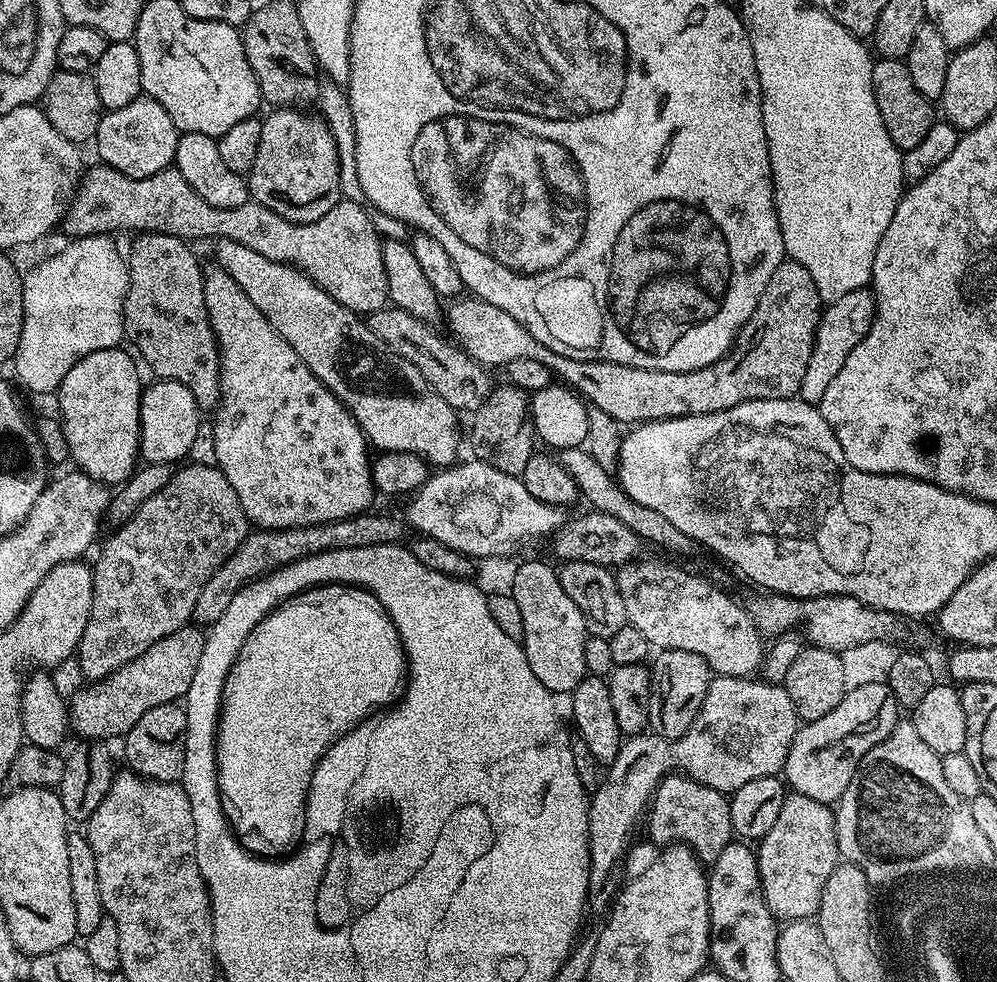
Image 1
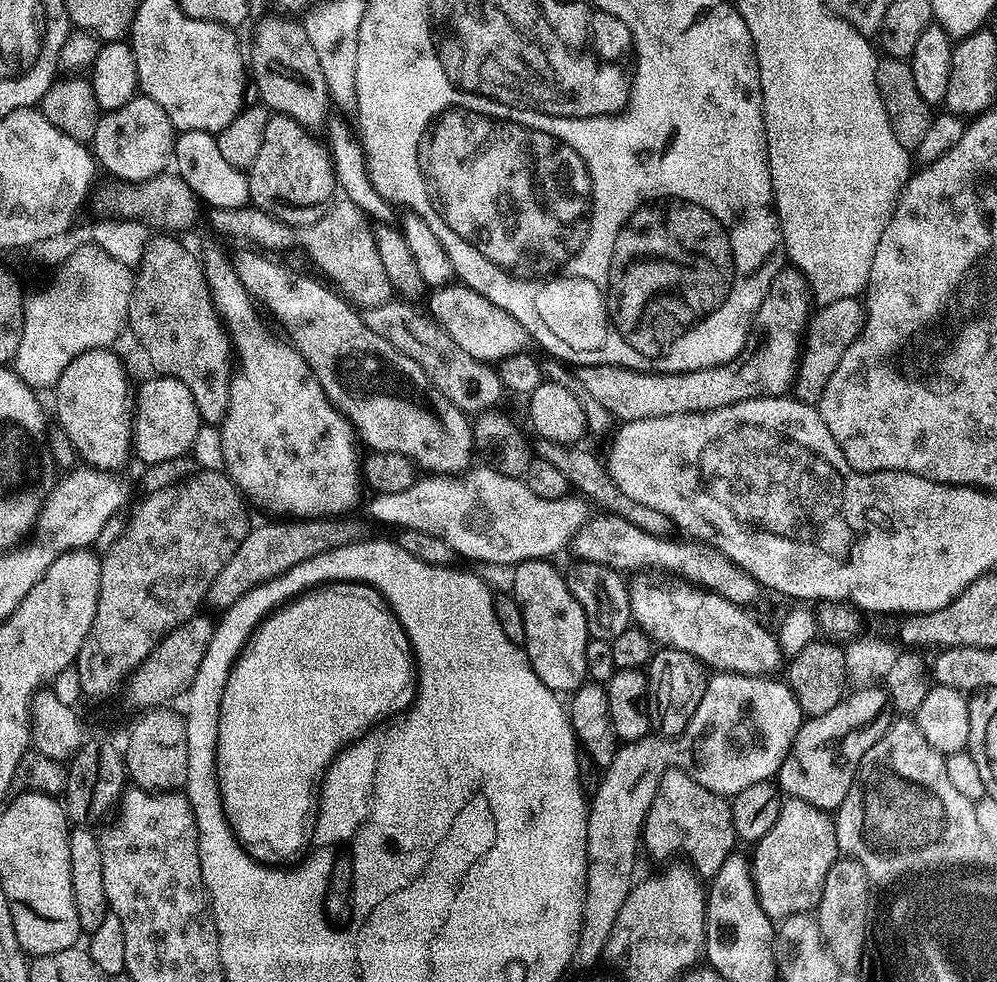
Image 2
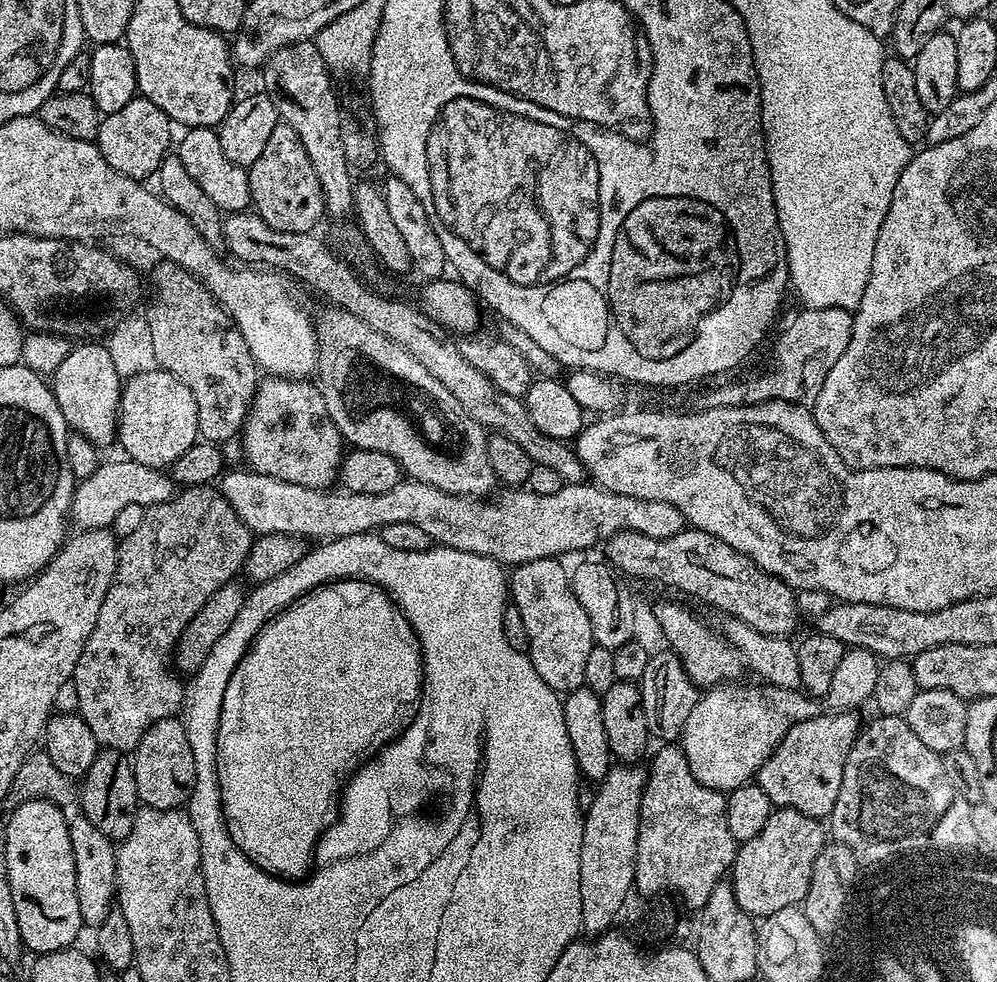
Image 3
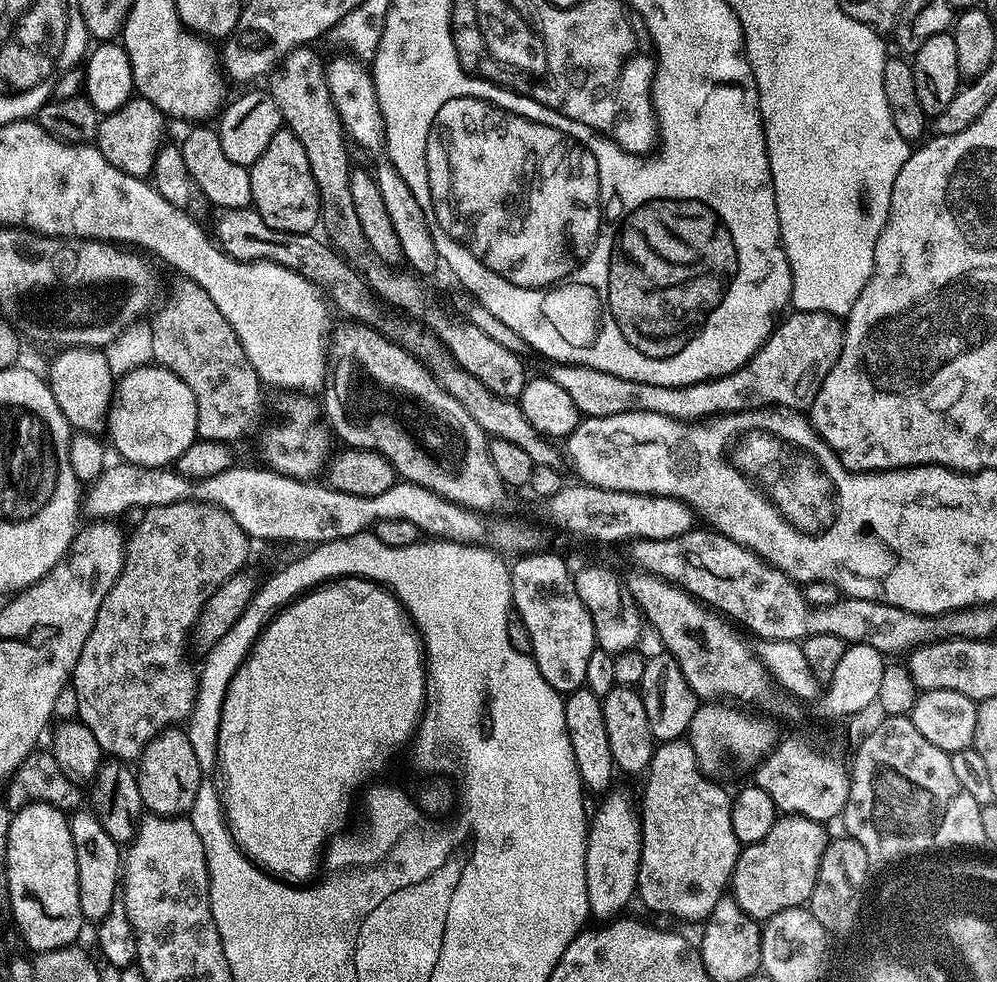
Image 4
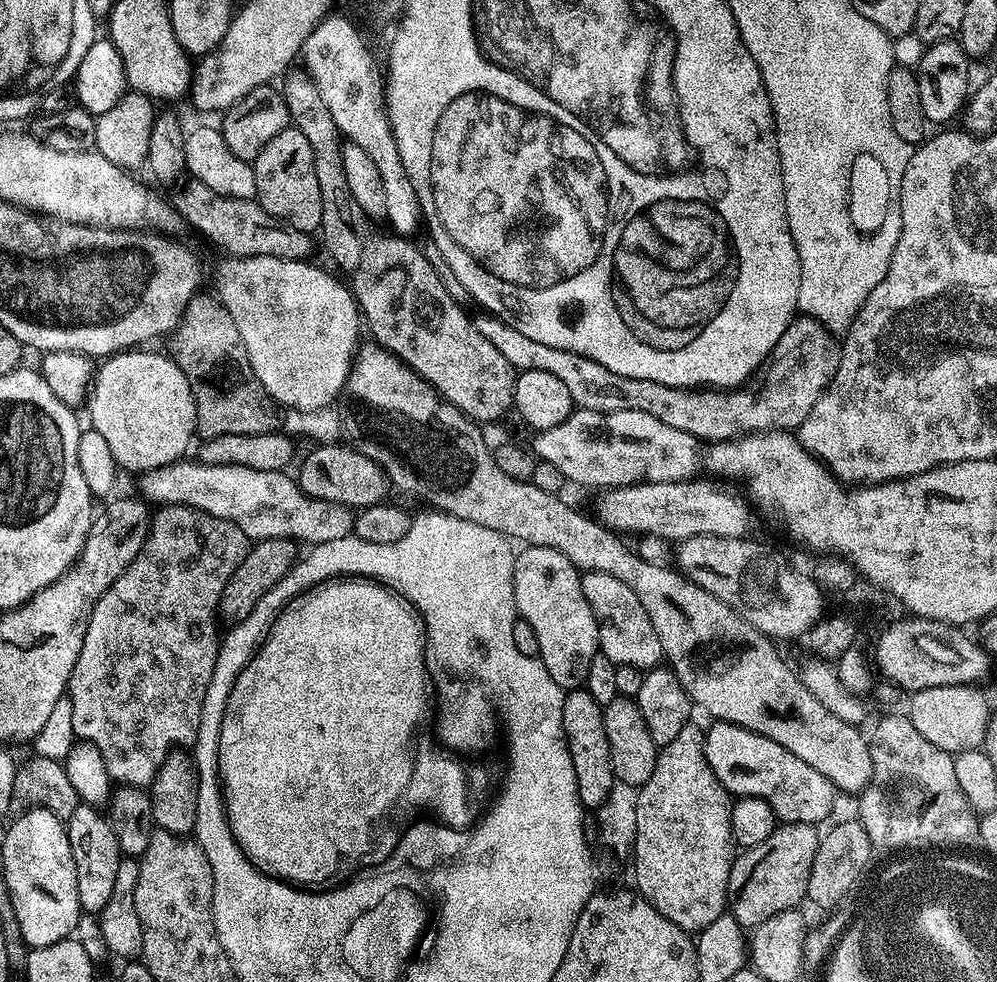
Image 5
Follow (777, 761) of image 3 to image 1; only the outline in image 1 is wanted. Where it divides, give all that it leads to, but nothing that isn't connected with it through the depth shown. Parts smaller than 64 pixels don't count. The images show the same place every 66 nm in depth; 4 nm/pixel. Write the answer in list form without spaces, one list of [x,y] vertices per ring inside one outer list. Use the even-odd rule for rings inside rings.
[[[872,682],[845,692],[830,714],[822,714],[822,718],[797,727],[782,769],[787,787],[798,794],[806,794],[806,798],[814,798],[814,802],[835,805],[844,792],[844,786],[852,781],[860,759],[895,730],[901,723],[900,715],[901,706],[887,683]]]

